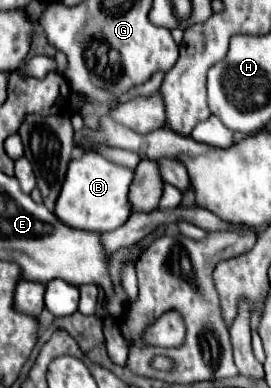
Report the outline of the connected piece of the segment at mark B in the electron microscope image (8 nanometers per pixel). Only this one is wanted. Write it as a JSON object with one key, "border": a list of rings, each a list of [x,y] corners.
{"border":[[[87,151],[83,153],[83,157],[71,159],[65,185],[55,205],[55,215],[77,229],[89,229],[99,233],[113,231],[121,227],[131,215],[131,203],[127,197],[131,181],[133,181],[131,169],[107,161],[103,155],[95,151]]]}

